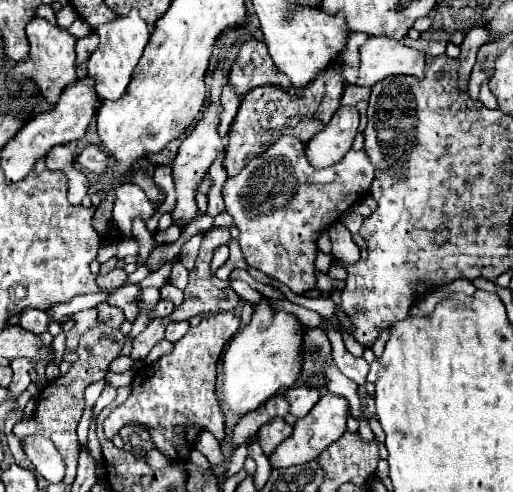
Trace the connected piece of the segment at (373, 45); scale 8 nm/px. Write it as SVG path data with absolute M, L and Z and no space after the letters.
M371 36L361 46L359 52L361 52L361 68L359 68L357 86L373 86L375 82L387 76L399 76L399 74L425 78L425 54L415 48L405 46L403 40L391 40L387 36Z

